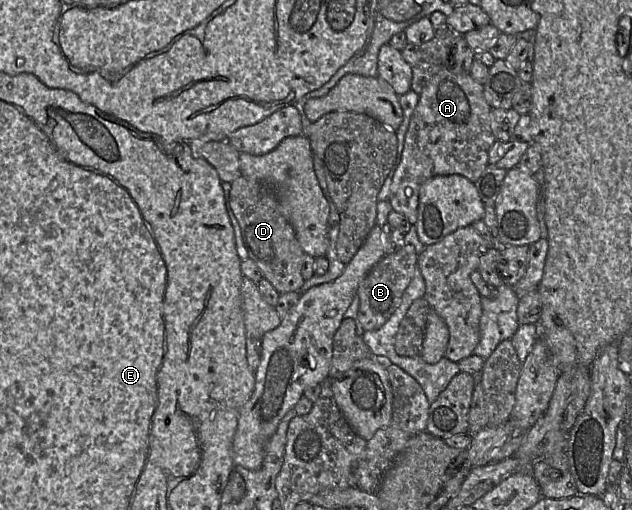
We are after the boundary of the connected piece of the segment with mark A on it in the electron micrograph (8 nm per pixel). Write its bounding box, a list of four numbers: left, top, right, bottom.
[389,68,497,225]

